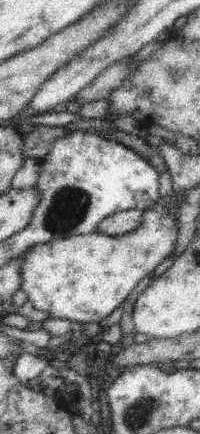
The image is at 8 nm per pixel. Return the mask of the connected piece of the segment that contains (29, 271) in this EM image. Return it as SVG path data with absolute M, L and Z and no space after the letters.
M158 202L143 213L142 223L127 234L112 237L94 231L89 234L72 235L30 246L20 259L20 287L26 293L34 309L48 313L54 319L70 320L78 324L97 323L110 315L124 298L136 287L142 277L161 263L174 250L178 226L174 224L178 215L164 214L164 203Z

